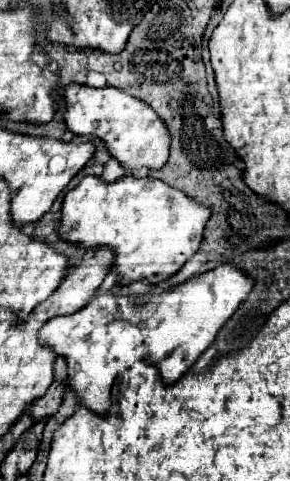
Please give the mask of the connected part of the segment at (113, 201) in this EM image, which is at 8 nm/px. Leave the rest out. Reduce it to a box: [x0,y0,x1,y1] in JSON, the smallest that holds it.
[57,175,209,285]

